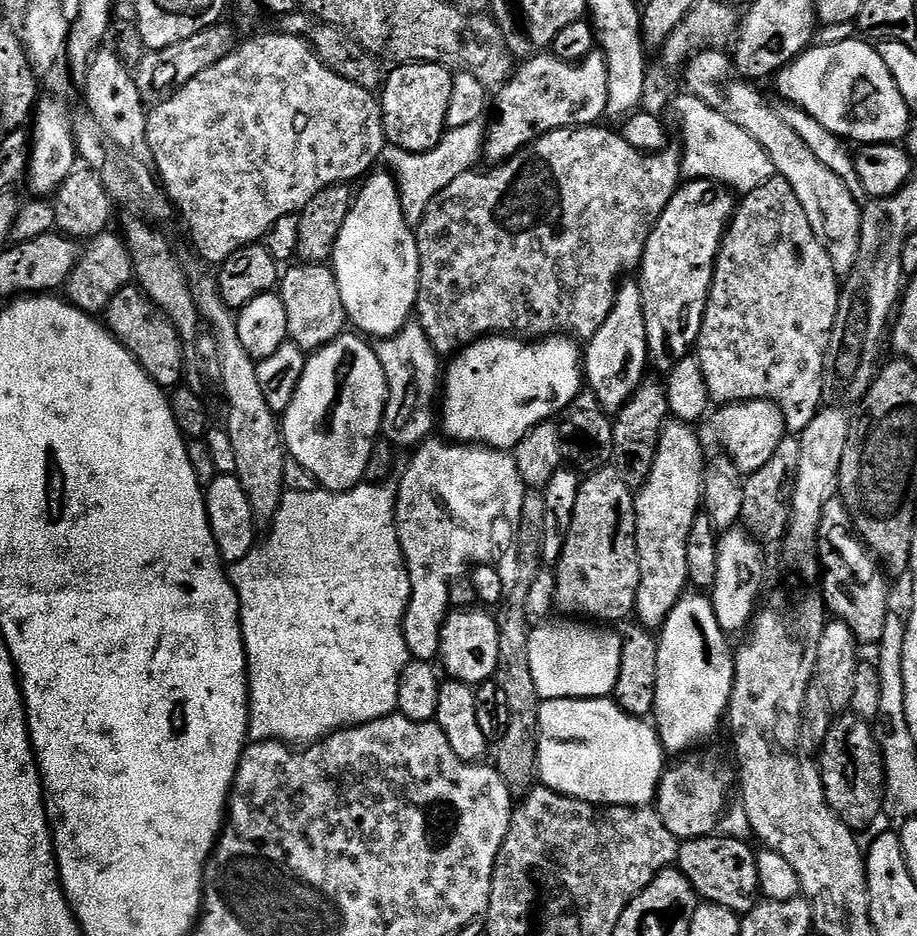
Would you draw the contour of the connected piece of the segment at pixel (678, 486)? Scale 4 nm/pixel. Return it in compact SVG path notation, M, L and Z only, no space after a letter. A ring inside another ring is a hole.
M669 422L660 434L654 466L646 482L635 493L636 498L636 549L640 559L640 585L636 595L637 609L666 614L685 595L689 587L687 566L687 542L690 541L691 527L702 512L706 465L706 449L700 444L699 431L688 422Z

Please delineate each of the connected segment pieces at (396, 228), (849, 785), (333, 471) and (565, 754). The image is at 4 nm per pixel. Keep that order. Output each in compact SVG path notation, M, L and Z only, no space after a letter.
M388 170L380 171L373 171L359 185L360 192L358 188L350 214L346 214L346 222L342 222L342 234L338 234L330 261L348 319L368 338L398 335L413 319L420 293L416 234L404 213L395 175Z
M840 714L835 717L832 729L824 736L824 749L818 752L822 769L824 789L828 804L837 816L853 830L868 828L876 819L881 819L884 802L885 772L883 750L877 733L869 721L855 714Z
M345 334L339 336L337 340L332 340L325 348L318 348L315 352L311 353L305 359L304 373L302 378L298 382L298 390L294 390L294 398L290 402L290 406L282 414L282 431L284 433L284 446L289 457L292 456L317 480L321 489L329 492L345 492L351 488L356 487L366 477L368 470L368 463L370 462L370 454L374 450L376 441L381 439L382 429L384 426L384 410L383 407L377 406L377 408L368 408L368 399L372 396L372 391L380 392L380 394L387 393L388 391L388 379L386 374L382 370L382 362L376 357L375 347L363 335Z
M597 698L594 700L545 700L540 705L540 726L536 734L538 742L538 758L536 772L541 785L555 792L560 792L563 796L569 796L575 800L585 800L591 804L607 806L617 804L627 808L642 808L651 805L656 799L656 792L659 790L659 782L666 771L666 753L663 744L660 743L660 733L647 719L639 716L632 716L629 712L624 712L620 705L612 698Z

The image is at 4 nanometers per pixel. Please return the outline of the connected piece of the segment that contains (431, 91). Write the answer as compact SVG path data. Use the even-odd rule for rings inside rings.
M417 62L393 68L396 69L387 73L378 96L387 143L407 152L425 152L438 146L448 128L446 110L450 106L453 73L443 64Z

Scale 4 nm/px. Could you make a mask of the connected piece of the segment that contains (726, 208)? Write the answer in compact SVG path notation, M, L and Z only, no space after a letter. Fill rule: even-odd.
M712 180L685 181L672 196L647 239L641 260L640 285L643 290L643 312L646 314L648 354L655 367L657 364L663 370L670 370L677 360L693 351L698 337L692 332L692 324L696 324L698 331L702 330L720 243L724 241L724 234L736 215L737 207L737 197L727 185Z

